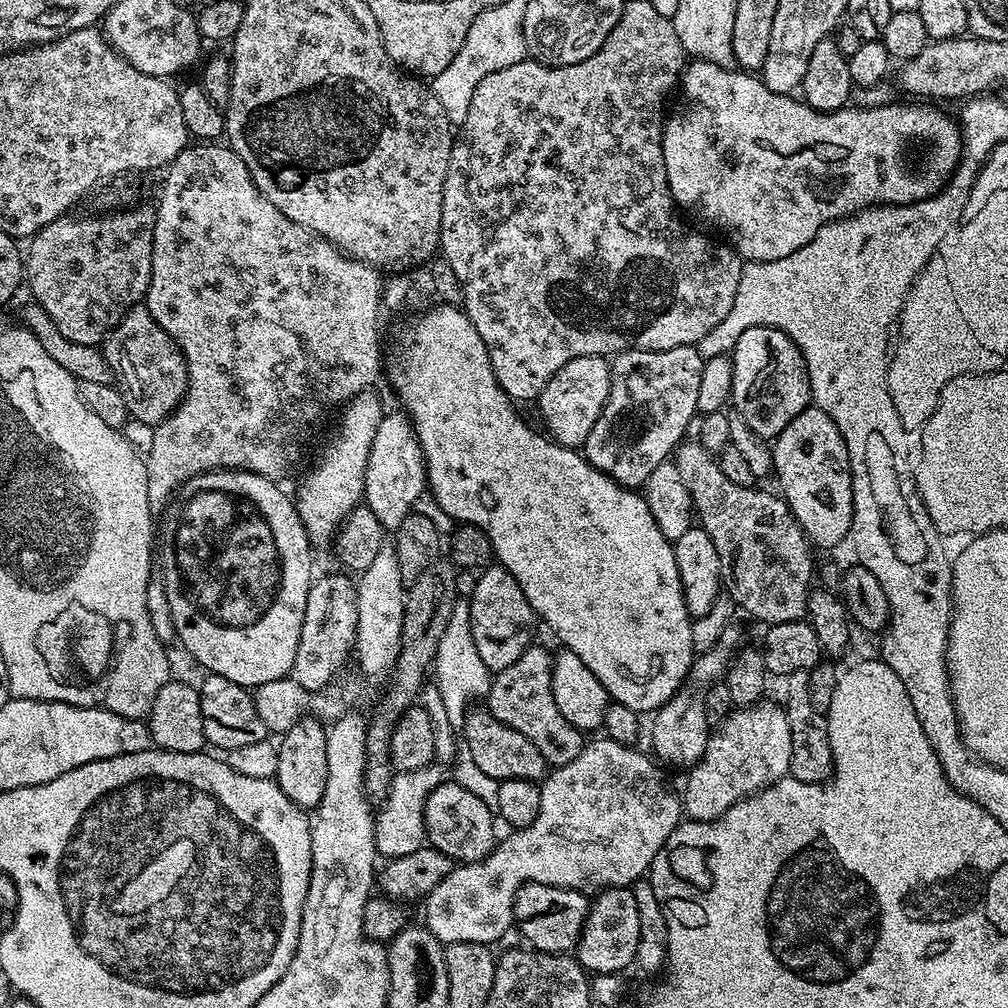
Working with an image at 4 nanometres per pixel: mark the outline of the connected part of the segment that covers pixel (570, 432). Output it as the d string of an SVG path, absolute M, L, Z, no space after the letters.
M583 356L566 362L566 366L562 366L562 370L558 370L550 382L546 382L538 398L540 416L544 419L543 427L547 435L564 448L579 449L602 414L610 394L611 381L612 370L609 361L603 356Z

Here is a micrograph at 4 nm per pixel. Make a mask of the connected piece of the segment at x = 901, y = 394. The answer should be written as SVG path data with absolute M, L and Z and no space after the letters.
M936 260L926 265L904 298L898 317L900 333L897 336L895 333L888 361L890 398L905 432L909 434L915 433L915 428L916 431L923 429L932 417L946 382L959 376L1001 371L996 365L996 356L988 356L984 348L976 348L976 356L960 356L960 348L948 348L948 328L952 328L952 324L960 328L959 312L956 292L949 290L948 280L944 280L944 264Z

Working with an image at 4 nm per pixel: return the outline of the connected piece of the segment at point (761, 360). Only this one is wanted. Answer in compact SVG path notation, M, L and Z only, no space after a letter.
M761 324L750 330L742 330L742 334L738 334L738 342L732 347L730 355L734 370L730 404L731 407L736 407L733 408L735 415L742 417L746 426L750 426L750 430L754 430L754 434L774 438L779 432L786 430L788 423L794 418L798 418L798 414L802 414L804 408L809 407L812 391L804 356L800 352L799 346L782 330L767 328Z

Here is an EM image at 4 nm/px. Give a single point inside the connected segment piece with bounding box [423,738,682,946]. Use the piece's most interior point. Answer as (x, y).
(603, 818)

